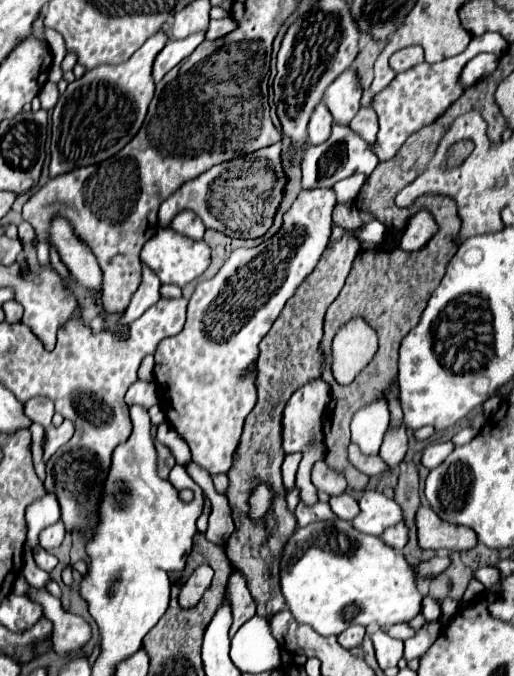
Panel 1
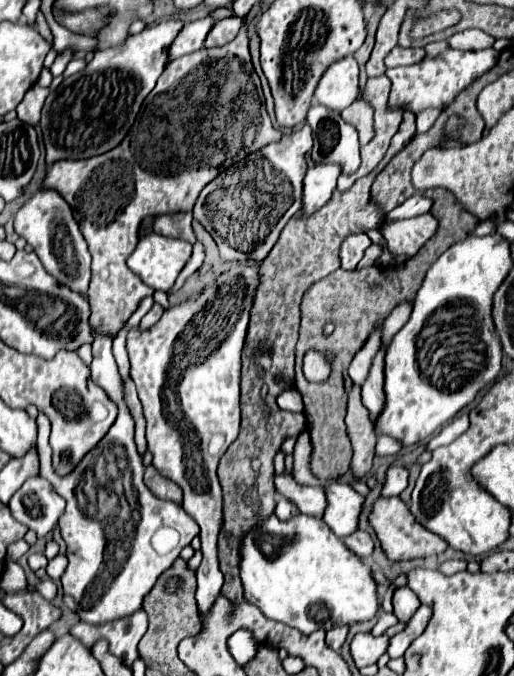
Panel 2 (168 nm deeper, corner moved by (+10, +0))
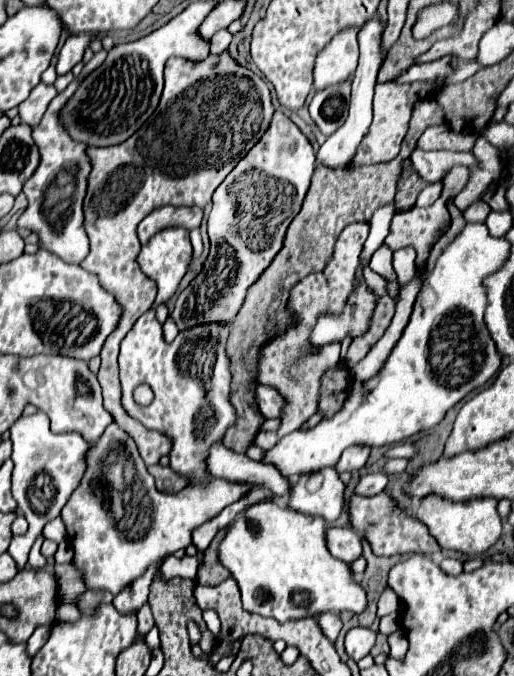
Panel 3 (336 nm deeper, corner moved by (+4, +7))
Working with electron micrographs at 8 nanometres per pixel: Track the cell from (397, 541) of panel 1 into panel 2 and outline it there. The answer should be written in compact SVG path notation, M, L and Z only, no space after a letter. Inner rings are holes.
M354 531L354 533L346 535L342 541L360 559L366 559L372 555L372 537L364 531Z

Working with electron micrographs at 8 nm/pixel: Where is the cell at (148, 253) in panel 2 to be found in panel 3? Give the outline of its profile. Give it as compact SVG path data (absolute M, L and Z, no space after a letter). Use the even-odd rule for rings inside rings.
M166 228L160 230L156 236L150 238L150 242L146 246L142 246L140 254L138 254L138 264L142 268L142 272L146 272L146 276L150 280L154 280L157 285L157 295L152 305L152 309L156 309L162 302L166 302L178 288L180 280L184 278L188 264L192 258L192 244L190 244L190 236L186 228Z

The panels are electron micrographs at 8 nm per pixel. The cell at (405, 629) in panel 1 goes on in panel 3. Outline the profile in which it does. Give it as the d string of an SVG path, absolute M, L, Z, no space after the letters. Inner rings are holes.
M386 588L378 602L378 618L386 616L390 612L396 612L396 610L398 610L398 596L392 592L392 588Z

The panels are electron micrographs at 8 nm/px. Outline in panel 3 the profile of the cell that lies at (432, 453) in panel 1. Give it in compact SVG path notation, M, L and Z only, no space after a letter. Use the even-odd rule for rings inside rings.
M376 472L376 474L366 474L360 478L360 484L356 488L356 494L364 494L364 496L376 496L380 492L384 492L388 486L388 476L384 472Z

